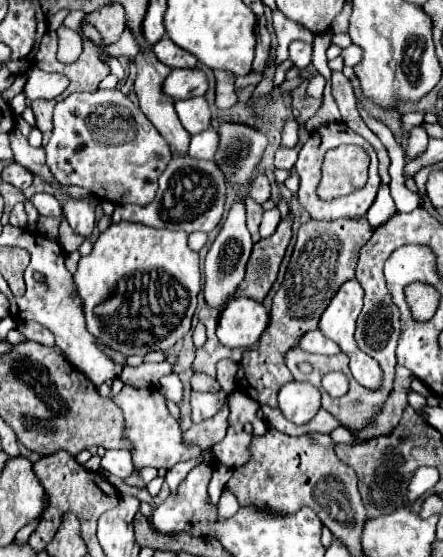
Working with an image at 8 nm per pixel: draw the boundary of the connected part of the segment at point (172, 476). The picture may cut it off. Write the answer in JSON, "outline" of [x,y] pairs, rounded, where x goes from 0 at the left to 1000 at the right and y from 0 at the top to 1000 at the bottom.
{"outline":[[[449,819],[445,826],[422,826],[422,829],[395,833],[395,837],[391,837],[391,840],[377,847],[372,865],[377,865],[377,873],[381,873],[386,887],[395,887],[395,883],[400,883],[404,869],[418,862],[418,855],[427,851],[427,844],[431,844],[431,840],[440,840],[440,837],[449,837],[454,829],[458,829],[458,819]]]}

